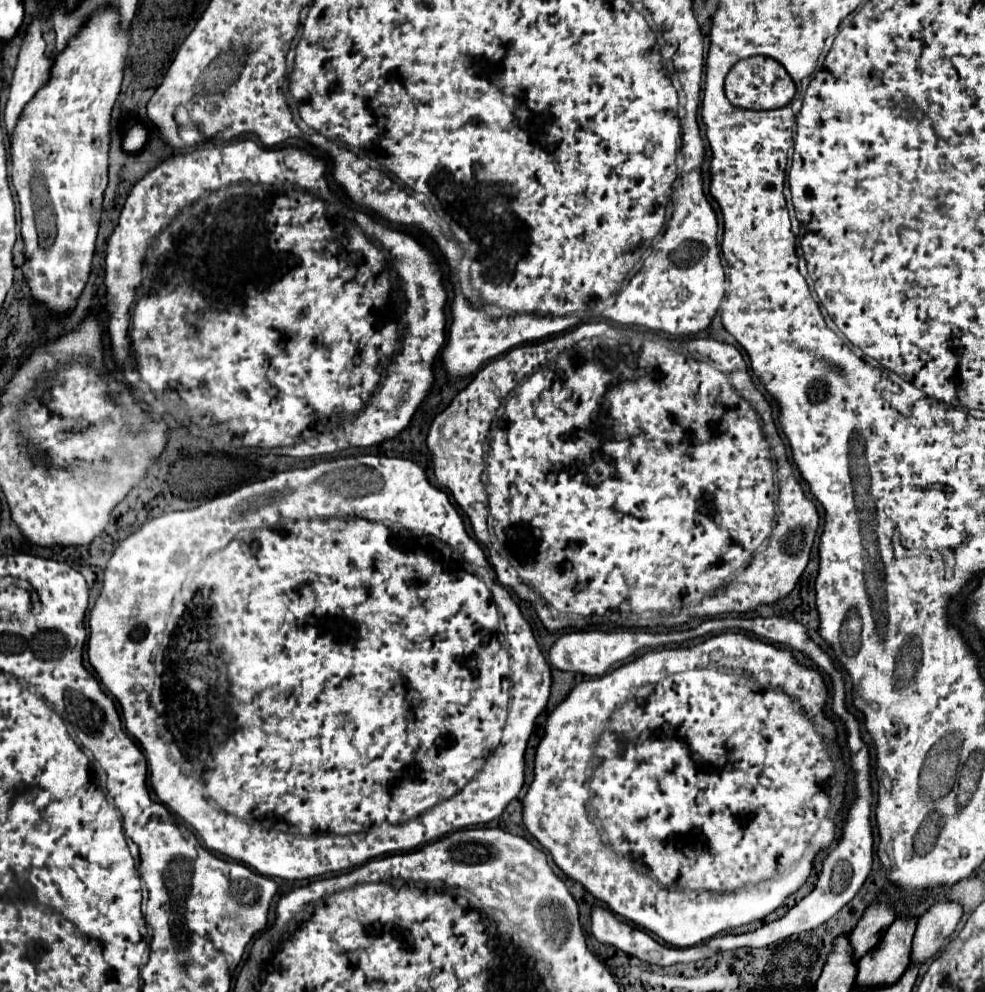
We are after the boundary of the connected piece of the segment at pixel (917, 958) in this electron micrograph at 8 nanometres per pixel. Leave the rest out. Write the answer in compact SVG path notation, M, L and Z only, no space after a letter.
M951 899L935 901L917 923L915 939L913 939L913 963L925 963L931 959L945 939L955 931L959 919L963 915L963 907Z

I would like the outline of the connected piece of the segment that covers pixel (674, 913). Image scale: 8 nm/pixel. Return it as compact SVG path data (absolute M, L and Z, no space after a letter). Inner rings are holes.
M727 631L699 645L693 645L689 649L647 651L645 655L633 659L631 663L625 663L605 673L603 677L593 677L593 679L585 679L577 683L571 689L571 693L549 713L547 723L545 723L545 735L535 755L535 779L521 801L523 823L527 831L541 843L541 847L551 853L555 865L569 879L581 883L611 913L627 921L633 921L641 929L655 933L657 937L661 937L665 943L673 947L693 947L711 939L713 935L719 935L719 931L729 931L749 922L763 920L765 915L781 907L789 895L793 895L807 883L813 871L817 853L831 847L837 841L837 835L819 835L819 847L811 847L811 851L807 851L805 855L805 849L809 847L819 825L829 817L831 803L837 797L833 789L837 785L837 772L835 772L837 765L833 758L839 755L842 749L838 742L835 745L833 741L833 735L837 735L835 723L825 715L827 697L829 697L829 691L827 691L825 679L821 677L817 669L801 665L793 657L791 651L765 643L757 637L749 637L745 633ZM717 667L739 667L739 671L733 671L733 669L723 671ZM745 671L751 671L751 675L755 675L755 679L759 681L755 681ZM773 687L787 687L791 695L799 695L799 701L795 701L785 691L773 689ZM807 715L811 715L811 719L819 719L819 727Z

